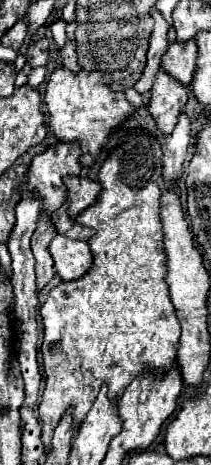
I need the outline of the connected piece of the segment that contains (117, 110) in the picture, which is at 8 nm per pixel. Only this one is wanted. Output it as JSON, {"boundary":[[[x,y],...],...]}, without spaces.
{"boundary":[[[63,67],[53,71],[47,79],[45,107],[49,113],[49,129],[55,133],[55,137],[61,141],[81,141],[83,155],[80,163],[85,168],[90,167],[94,159],[99,159],[109,135],[135,113],[135,107],[127,101],[125,93],[113,93],[105,83],[101,83],[95,71],[71,73]]]}

